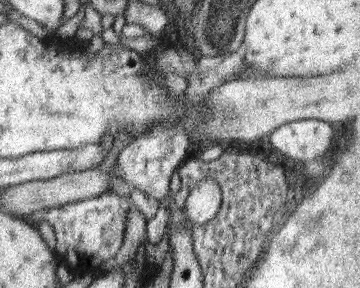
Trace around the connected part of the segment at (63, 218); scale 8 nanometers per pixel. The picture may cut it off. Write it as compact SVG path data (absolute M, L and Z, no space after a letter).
M111 192L92 198L91 200L81 200L68 203L65 206L42 209L36 213L34 218L44 219L53 226L56 233L56 253L58 253L64 266L71 265L71 267L79 269L79 265L81 267L88 265L89 269L91 269L91 267L97 267L103 261L107 261L110 257L117 255L117 251L119 251L124 242L126 215L131 205L130 197L123 198L115 192Z

